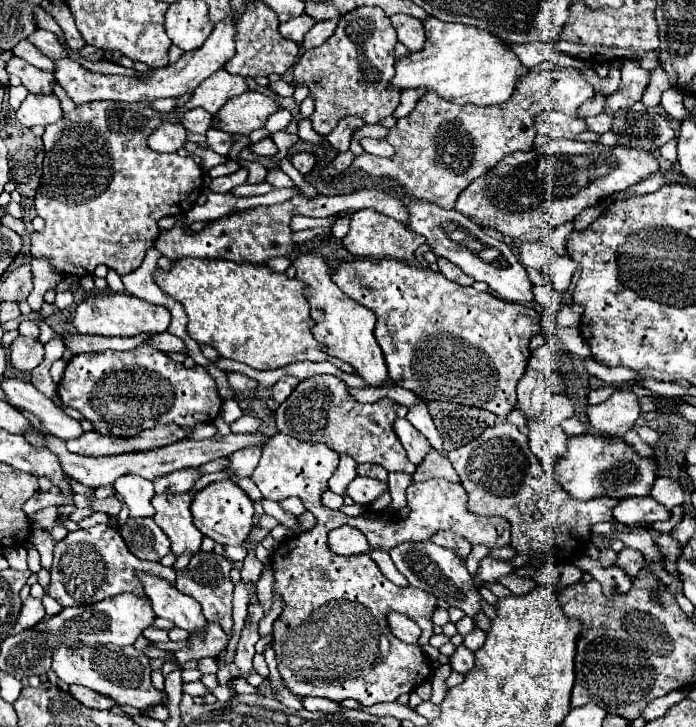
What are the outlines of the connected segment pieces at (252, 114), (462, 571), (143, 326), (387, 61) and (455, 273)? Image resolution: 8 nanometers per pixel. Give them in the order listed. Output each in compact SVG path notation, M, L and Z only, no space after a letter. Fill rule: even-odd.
M248 90L236 98L230 98L210 120L210 128L222 128L230 134L248 136L252 130L262 128L266 118L280 106L270 96Z
M404 542L392 548L390 556L392 556L396 570L402 576L406 576L410 586L446 600L450 606L464 610L464 614L472 620L482 612L482 596L476 588L476 580L468 574L464 560L458 558L452 550L446 550L434 542Z
M92 294L78 304L72 324L80 334L100 334L100 336L156 334L168 328L170 310L164 306L148 304L130 294Z
M358 8L340 18L338 28L334 30L332 38L328 38L328 42L300 56L292 76L296 84L304 84L310 90L310 98L314 100L314 106L316 106L310 120L312 120L312 128L318 134L328 134L338 124L338 120L350 114L360 116L366 124L376 124L378 120L394 112L394 108L400 102L400 94L398 90L388 90L388 80L394 74L394 62L396 62L394 44L396 42L398 42L396 30L392 28L390 18L380 8Z
M438 258L438 268L440 268L440 272L442 272L448 280L458 282L460 286L472 286L472 284L474 284L474 280L468 278L468 274L464 274L458 266L454 266L452 262L448 262L448 260L444 260L444 258Z

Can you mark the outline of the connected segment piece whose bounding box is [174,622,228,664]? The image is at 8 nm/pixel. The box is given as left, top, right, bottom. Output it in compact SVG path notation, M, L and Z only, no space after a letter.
M208 624L206 626L206 634L204 634L204 640L194 640L194 638L190 638L190 648L188 650L178 650L178 652L174 652L174 656L176 656L176 660L178 660L178 664L184 664L184 662L188 662L188 660L192 660L192 658L206 658L206 656L210 656L210 658L216 658L220 652L224 652L226 650L226 642L228 642L228 636L224 634L224 630L220 628L220 626L216 626L216 624Z

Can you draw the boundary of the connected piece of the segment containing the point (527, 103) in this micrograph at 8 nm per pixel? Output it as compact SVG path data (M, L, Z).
M556 68L546 72L528 72L520 82L516 82L516 90L504 106L460 106L460 104L446 104L446 100L438 98L432 92L426 92L416 108L400 118L394 128L388 130L386 142L394 146L396 154L392 158L378 158L372 154L360 154L354 158L350 172L368 172L372 176L388 176L398 180L406 192L414 198L430 200L442 208L454 208L458 194L478 176L484 176L490 168L494 168L506 154L510 152L528 152L536 138L534 116L544 110L560 110L564 114L578 116L578 108L582 102L594 96L594 88L580 76L576 68Z

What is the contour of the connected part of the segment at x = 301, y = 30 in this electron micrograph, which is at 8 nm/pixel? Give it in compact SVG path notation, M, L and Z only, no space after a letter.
M302 14L302 16L296 16L284 24L280 24L280 34L288 40L294 40L296 44L302 42L304 34L316 24L314 18L308 18L308 14Z

